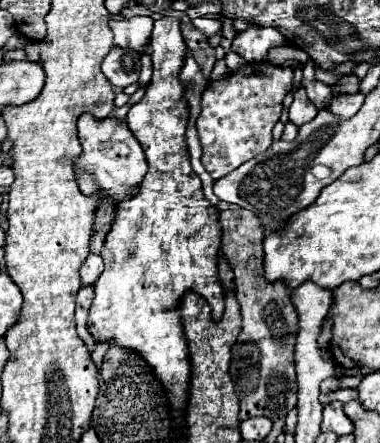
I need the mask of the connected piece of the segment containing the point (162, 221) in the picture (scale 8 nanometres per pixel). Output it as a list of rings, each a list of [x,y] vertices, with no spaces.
[[[161,18],[155,22],[151,32],[151,60],[153,60],[153,76],[145,90],[145,96],[139,104],[135,104],[127,114],[127,124],[133,130],[135,138],[145,150],[149,170],[143,182],[137,186],[137,192],[129,198],[123,198],[117,204],[115,222],[107,234],[105,246],[101,250],[105,270],[95,282],[95,298],[89,308],[89,330],[95,340],[117,340],[121,346],[139,352],[147,364],[153,368],[157,378],[167,386],[167,396],[171,396],[171,410],[175,416],[175,424],[181,426],[181,414],[187,400],[189,386],[189,354],[187,340],[183,338],[183,328],[179,318],[165,318],[165,312],[173,310],[183,292],[193,290],[201,294],[209,306],[213,318],[221,318],[223,314],[223,286],[217,274],[217,254],[221,248],[221,226],[217,208],[209,206],[203,196],[201,180],[193,172],[189,164],[189,152],[185,146],[185,128],[187,128],[187,102],[183,100],[183,84],[177,74],[183,66],[183,58],[187,52],[185,40],[179,30],[177,18]]]

